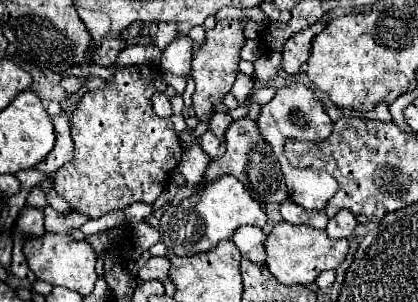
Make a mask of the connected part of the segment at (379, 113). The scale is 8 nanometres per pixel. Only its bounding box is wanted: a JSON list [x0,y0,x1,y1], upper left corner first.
[359,102,391,122]

